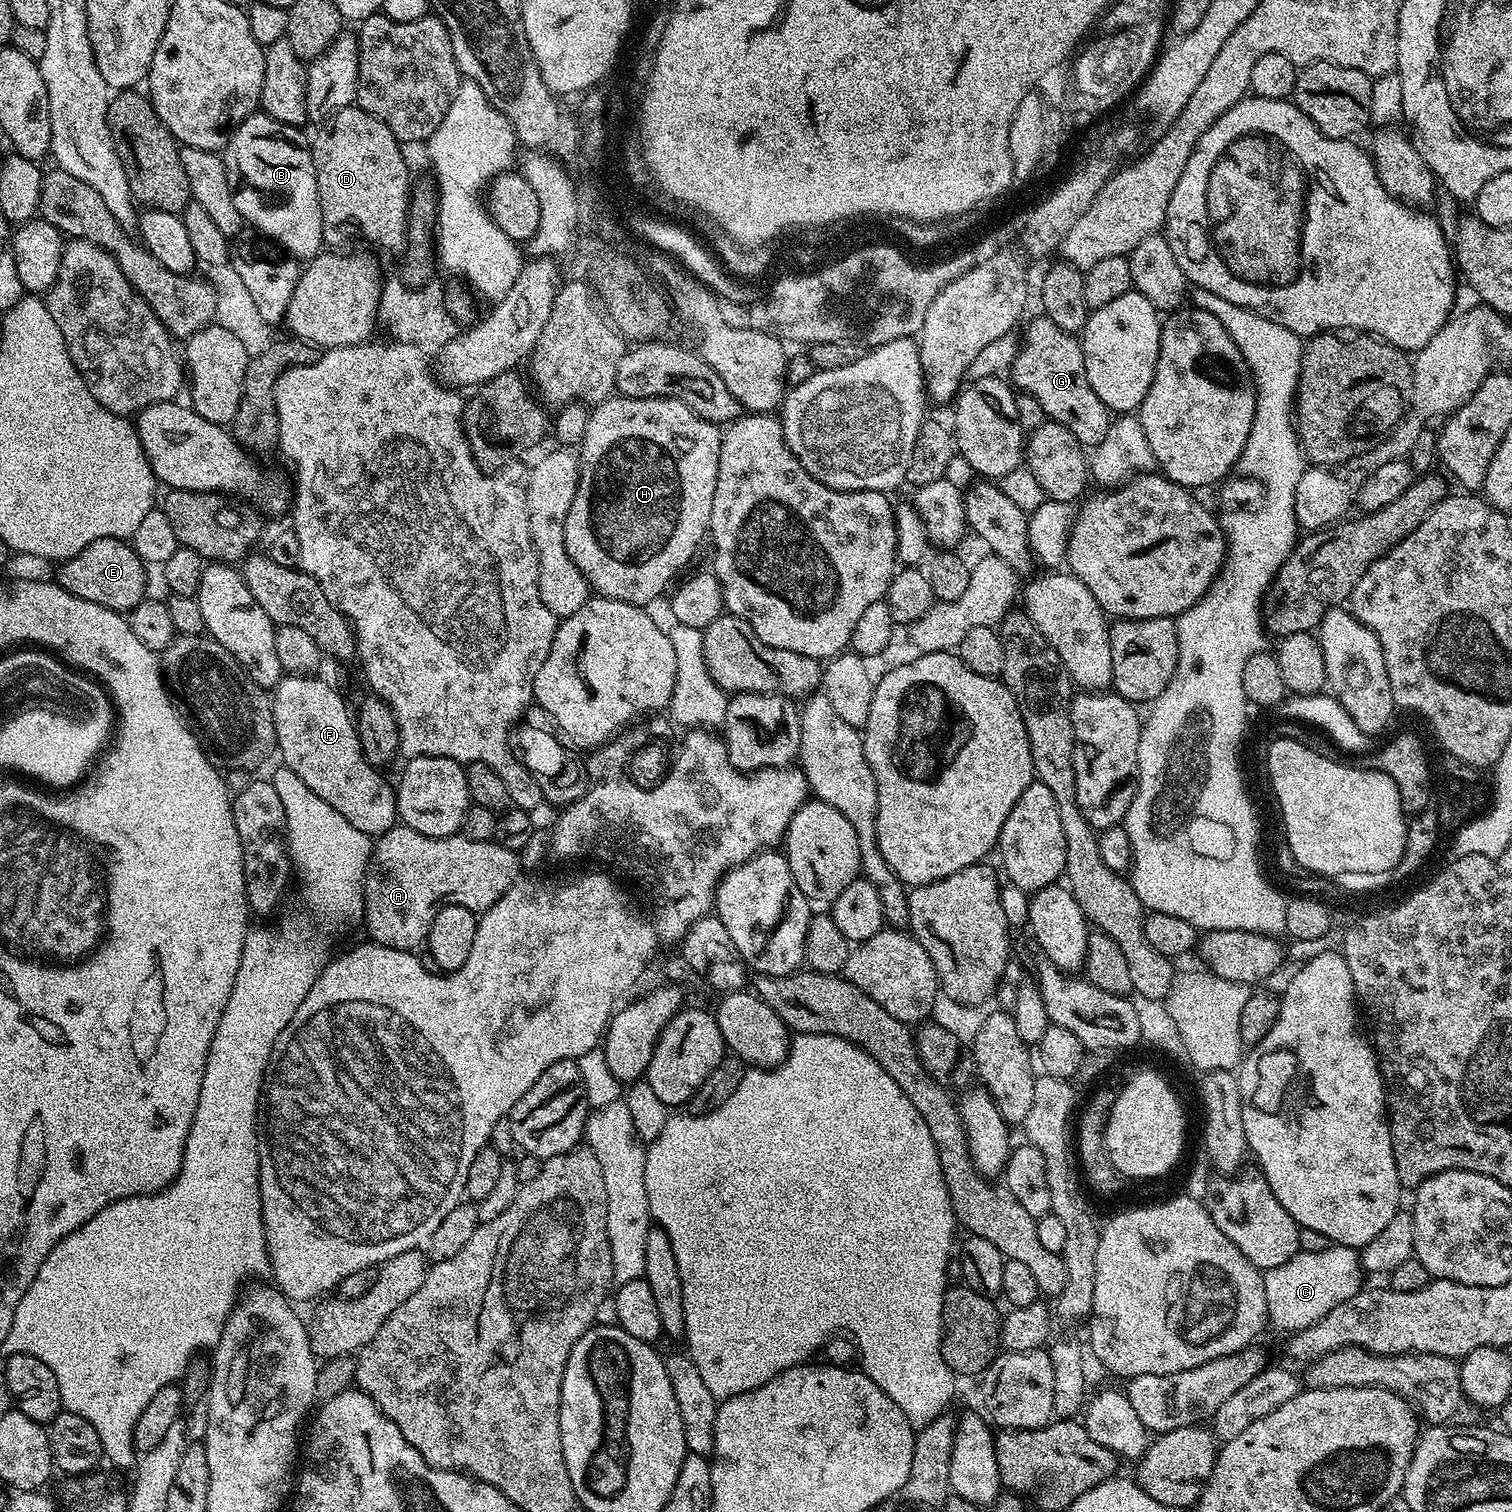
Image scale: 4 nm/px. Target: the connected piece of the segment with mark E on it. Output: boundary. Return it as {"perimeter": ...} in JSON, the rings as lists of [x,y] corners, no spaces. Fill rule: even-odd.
{"perimeter":[[[98,538],[98,542],[90,542],[90,546],[78,550],[78,554],[74,554],[74,558],[63,561],[57,568],[60,569],[56,572],[55,583],[59,588],[66,590],[69,596],[82,598],[85,604],[98,605],[101,610],[127,614],[132,611],[134,606],[138,606],[138,602],[146,599],[147,592],[144,592],[148,588],[148,576],[144,573],[146,565],[143,560],[138,558],[138,554],[132,549],[128,540]]]}

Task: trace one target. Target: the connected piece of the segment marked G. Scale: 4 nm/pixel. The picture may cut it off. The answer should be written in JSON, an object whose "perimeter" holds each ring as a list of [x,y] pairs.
{"perimeter":[[[1037,315],[1037,320],[1032,320],[1028,324],[1028,329],[1022,332],[1022,343],[1018,354],[1014,358],[1010,369],[1010,380],[1020,392],[1030,394],[1042,402],[1042,410],[1049,420],[1057,420],[1078,442],[1084,445],[1085,449],[1092,450],[1096,444],[1102,442],[1110,423],[1110,413],[1108,407],[1094,394],[1090,386],[1090,378],[1086,378],[1086,362],[1084,361],[1084,351],[1080,348],[1080,341],[1073,333],[1062,330],[1047,316]]]}

